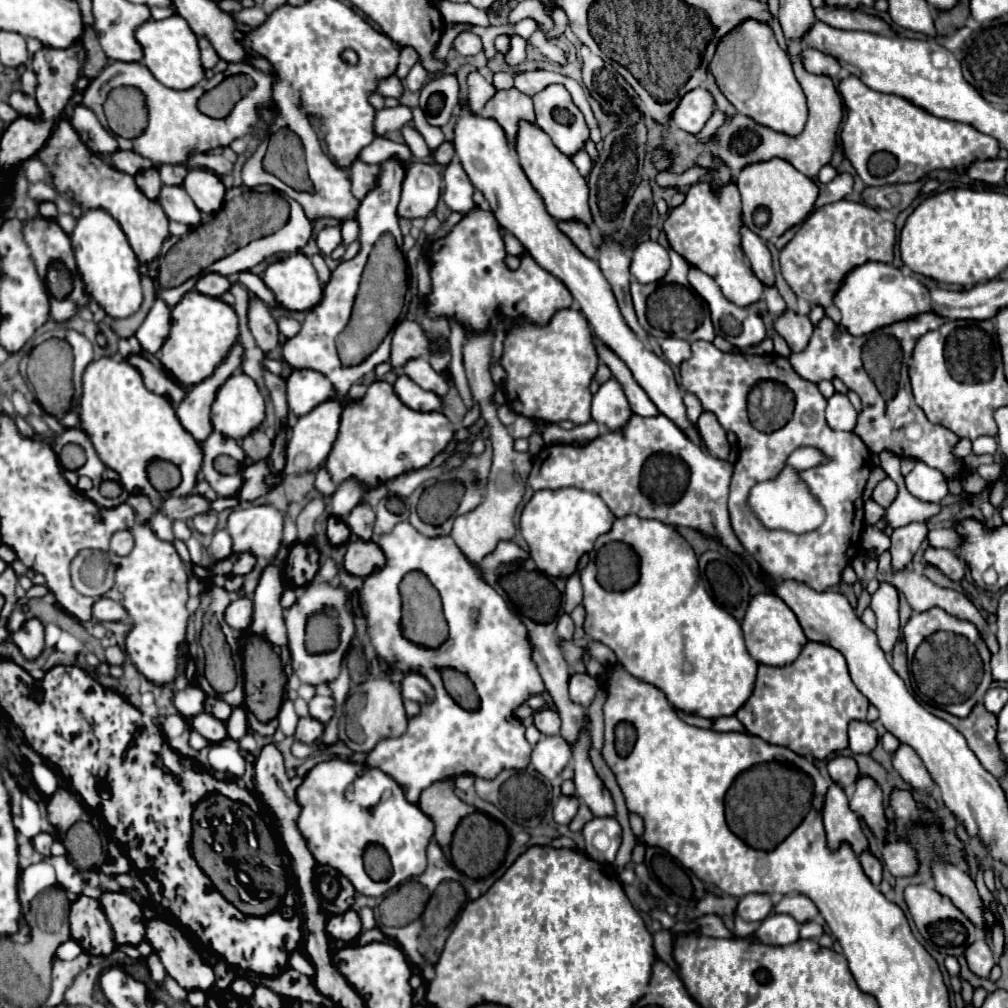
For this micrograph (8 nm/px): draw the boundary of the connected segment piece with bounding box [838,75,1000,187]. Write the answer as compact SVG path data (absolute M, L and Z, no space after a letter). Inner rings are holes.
M854 75L840 81L838 93L846 109L844 127L840 133L842 145L846 157L850 159L856 173L868 187L886 185L886 183L914 183L934 169L948 169L954 173L962 173L978 159L984 161L998 157L1000 143L994 137L984 135L964 123L932 117L924 109L912 105L910 101L898 95L886 95L866 87ZM876 151L890 151L898 159L898 169L894 171L894 175L872 177L868 173L868 159Z

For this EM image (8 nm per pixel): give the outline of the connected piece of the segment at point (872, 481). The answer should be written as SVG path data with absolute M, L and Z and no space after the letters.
M878 466L872 469L862 495L863 501L866 501L871 497L873 489L876 487L879 481L885 479L885 477L887 477L887 475L881 467Z

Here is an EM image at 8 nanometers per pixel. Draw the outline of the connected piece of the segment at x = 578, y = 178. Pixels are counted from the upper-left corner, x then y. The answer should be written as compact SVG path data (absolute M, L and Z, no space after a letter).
M520 119L520 127L516 133L516 153L520 159L520 165L530 179L532 187L542 195L548 213L556 221L568 221L568 219L578 219L582 223L592 223L590 217L590 207L588 207L588 185L586 179L578 173L574 163L570 161L568 155L560 153L552 139L536 127L536 123L528 123L526 119Z

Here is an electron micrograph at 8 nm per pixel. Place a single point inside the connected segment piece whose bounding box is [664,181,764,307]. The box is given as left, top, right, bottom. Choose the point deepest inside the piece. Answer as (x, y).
(705, 229)

